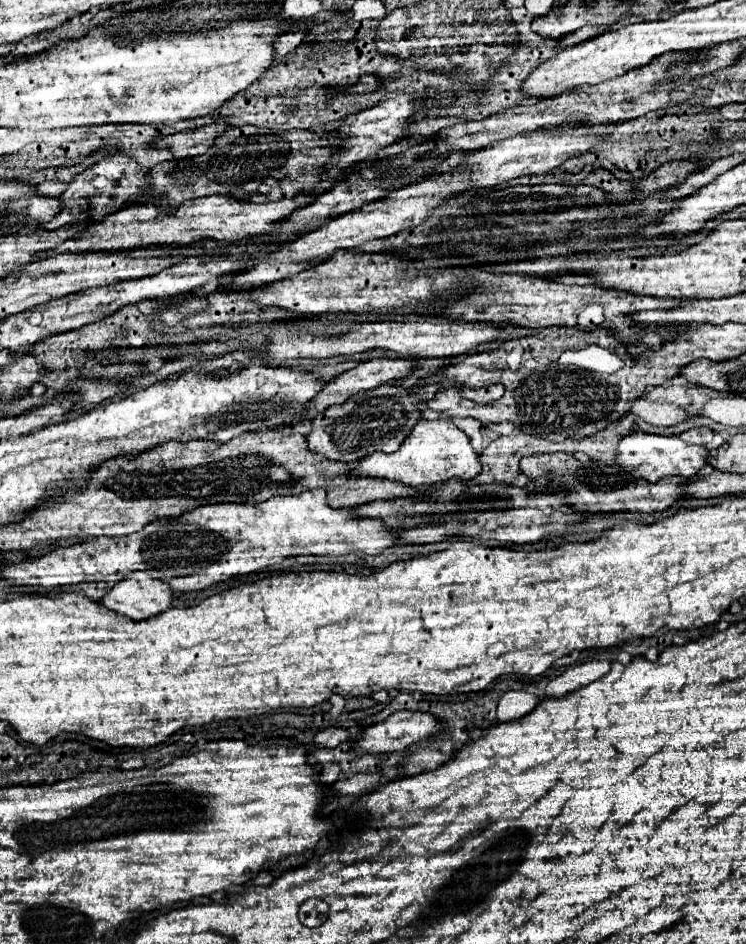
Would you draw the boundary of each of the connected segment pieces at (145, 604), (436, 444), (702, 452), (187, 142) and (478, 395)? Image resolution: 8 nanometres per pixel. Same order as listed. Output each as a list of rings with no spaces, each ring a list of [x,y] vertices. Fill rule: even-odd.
[[[139,571],[139,577],[131,575],[109,589],[109,593],[101,599],[101,605],[117,615],[141,621],[169,609],[171,599],[173,591],[165,581],[151,579],[145,571]]]
[[[419,419],[417,425],[411,429],[411,433],[405,437],[405,441],[401,443],[399,451],[391,455],[375,451],[371,455],[357,459],[347,477],[379,477],[399,481],[411,487],[419,485],[429,487],[449,481],[453,477],[473,479],[477,473],[479,473],[479,457],[471,447],[467,435],[451,419],[435,419],[435,421]]]
[[[633,431],[625,435],[617,451],[617,463],[625,471],[629,471],[633,477],[643,477],[651,483],[667,475],[679,475],[685,479],[693,479],[707,465],[707,461],[709,461],[709,449],[703,445],[687,445],[677,435],[663,437],[663,435],[643,433],[643,431]]]
[[[211,123],[193,131],[181,131],[169,137],[163,137],[157,141],[157,147],[171,147],[175,153],[175,159],[187,159],[197,157],[207,151],[207,147],[213,143],[215,137],[219,137],[227,129],[227,123]]]
[[[489,385],[489,387],[479,387],[479,389],[467,389],[465,397],[471,401],[485,401],[493,403],[503,395],[503,385]]]

